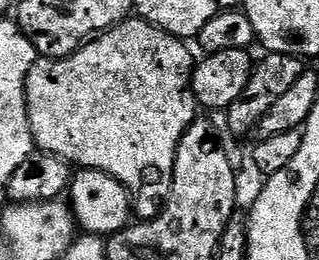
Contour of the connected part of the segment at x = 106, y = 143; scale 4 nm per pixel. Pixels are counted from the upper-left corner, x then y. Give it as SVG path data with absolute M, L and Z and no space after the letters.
M132 16L121 25L90 39L68 58L43 58L36 62L27 77L27 111L36 147L42 153L56 154L57 157L70 162L72 167L107 173L116 178L121 185L126 186L132 195L138 196L146 186L151 186L155 194L161 193L170 183L171 173L175 171L175 157L177 148L181 144L181 136L185 136L185 132L194 124L197 117L197 103L195 94L191 90L193 61L191 62L191 50L187 46L190 45L184 39L175 38L161 27L154 26L153 23L144 21L138 16Z

